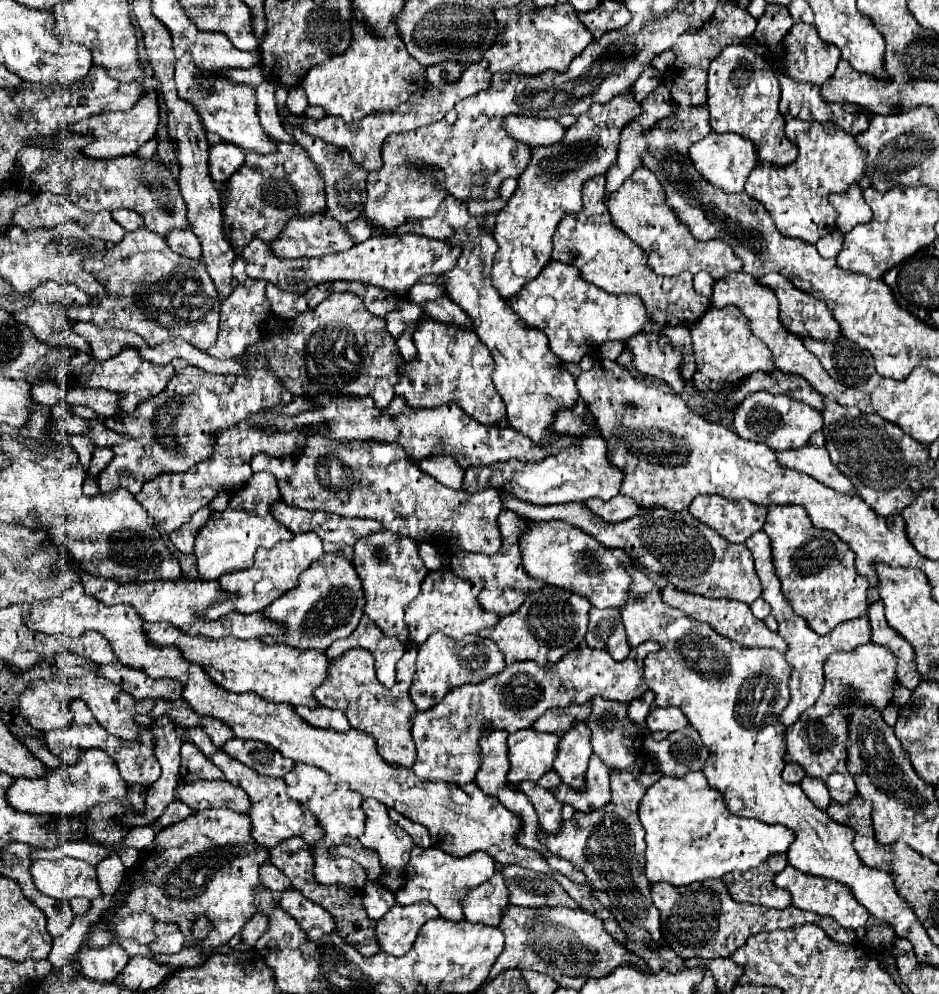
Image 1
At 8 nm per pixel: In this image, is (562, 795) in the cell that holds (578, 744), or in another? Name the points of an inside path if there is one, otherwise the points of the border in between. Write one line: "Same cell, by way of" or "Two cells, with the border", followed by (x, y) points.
Two cells, with the border (562, 783), (566, 784), (566, 787), (573, 788), (574, 791), (584, 792), (586, 790), (586, 773), (588, 770), (588, 765), (591, 756), (594, 753)

